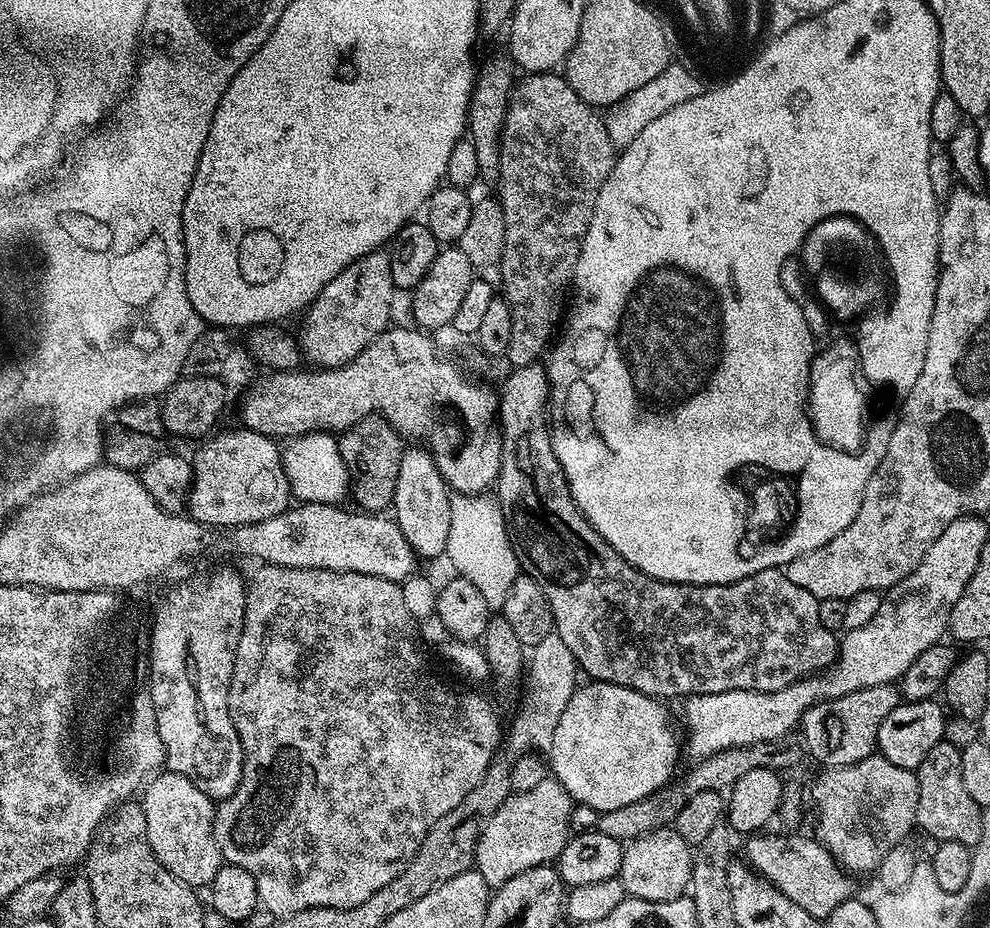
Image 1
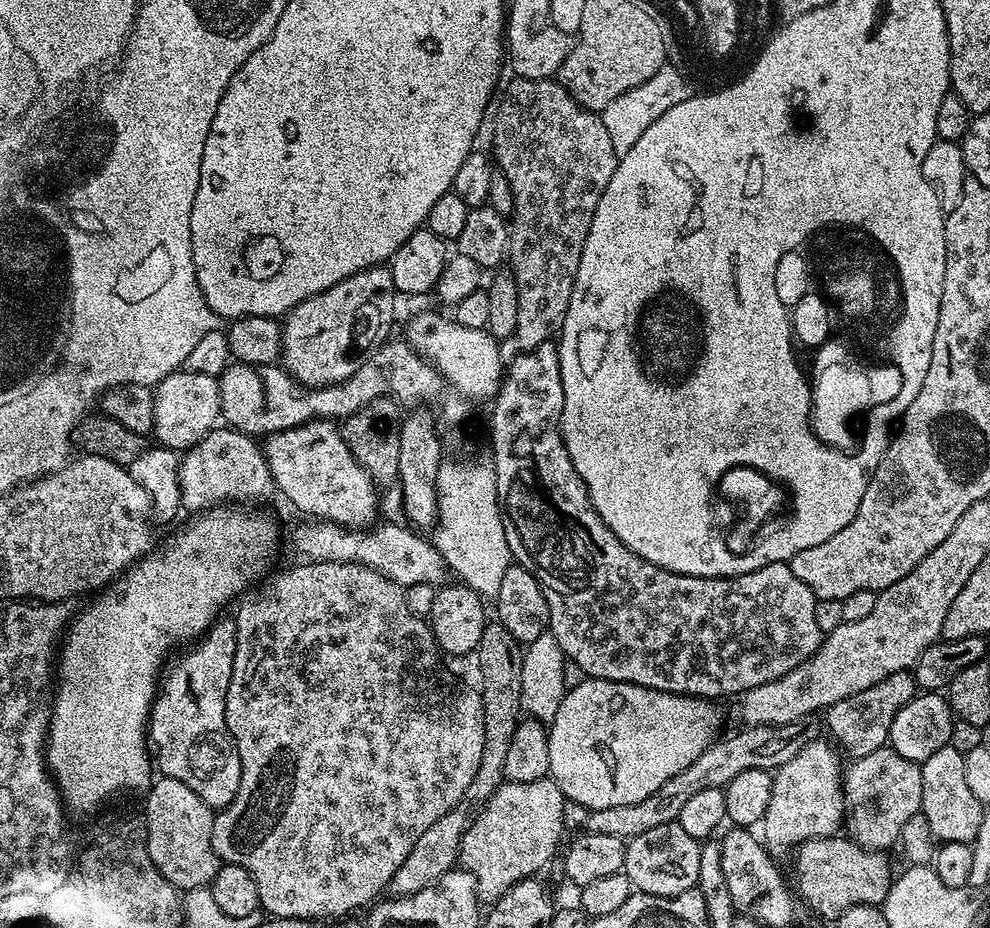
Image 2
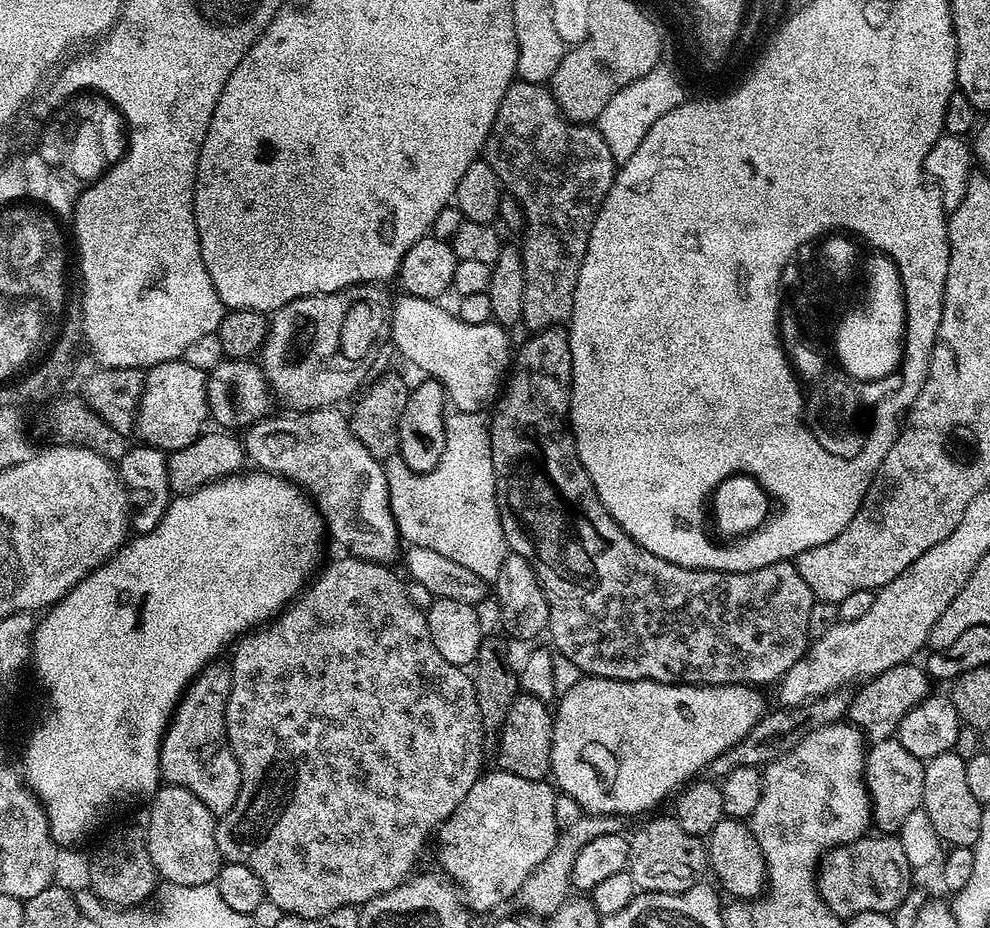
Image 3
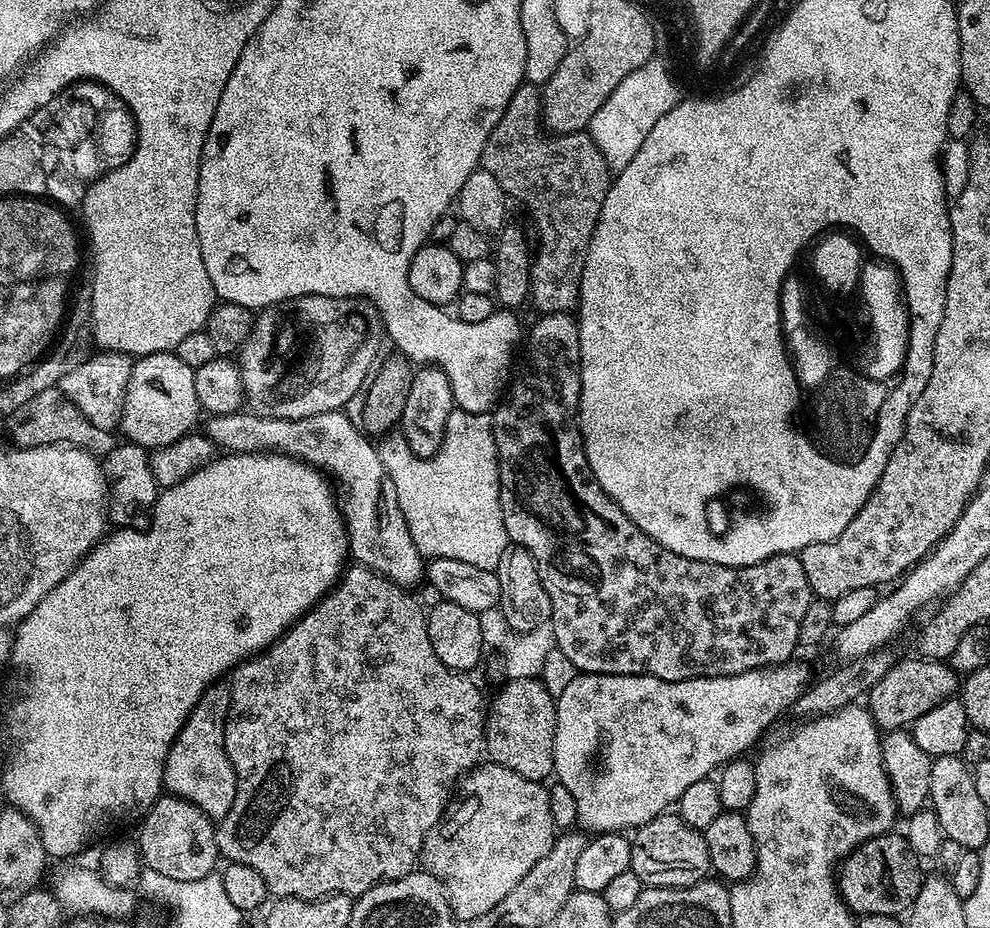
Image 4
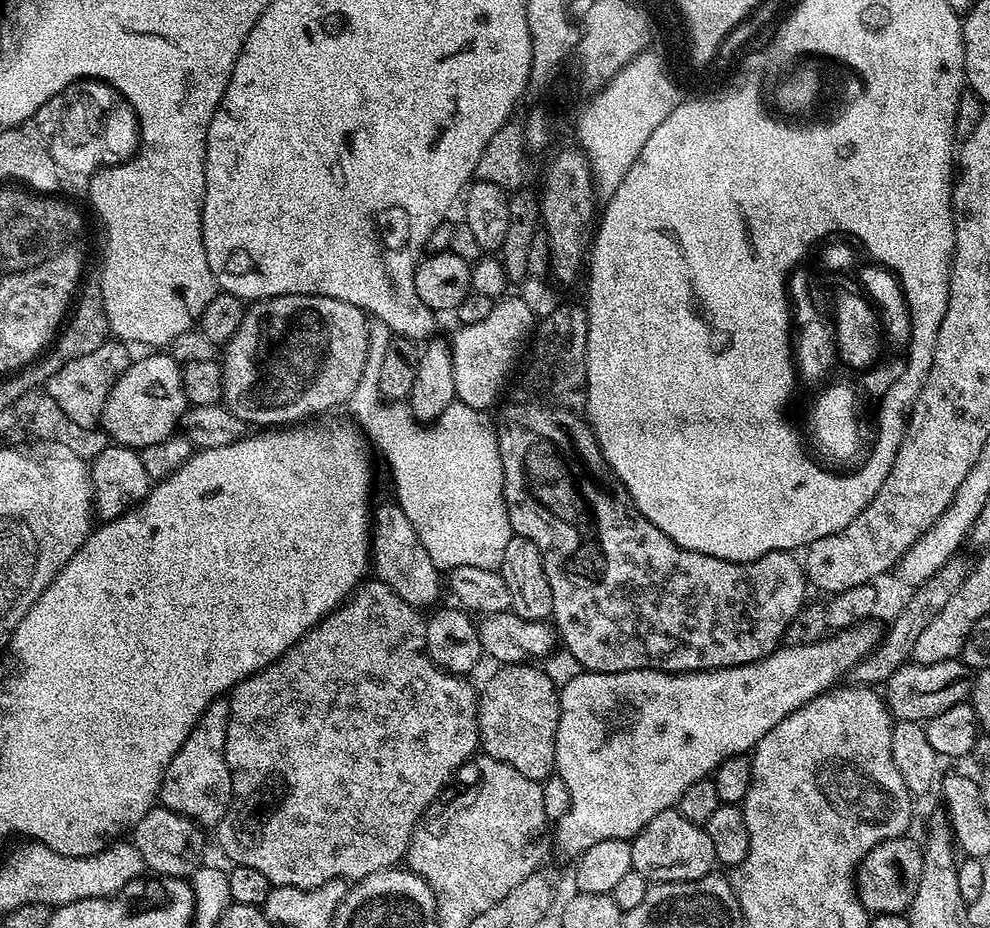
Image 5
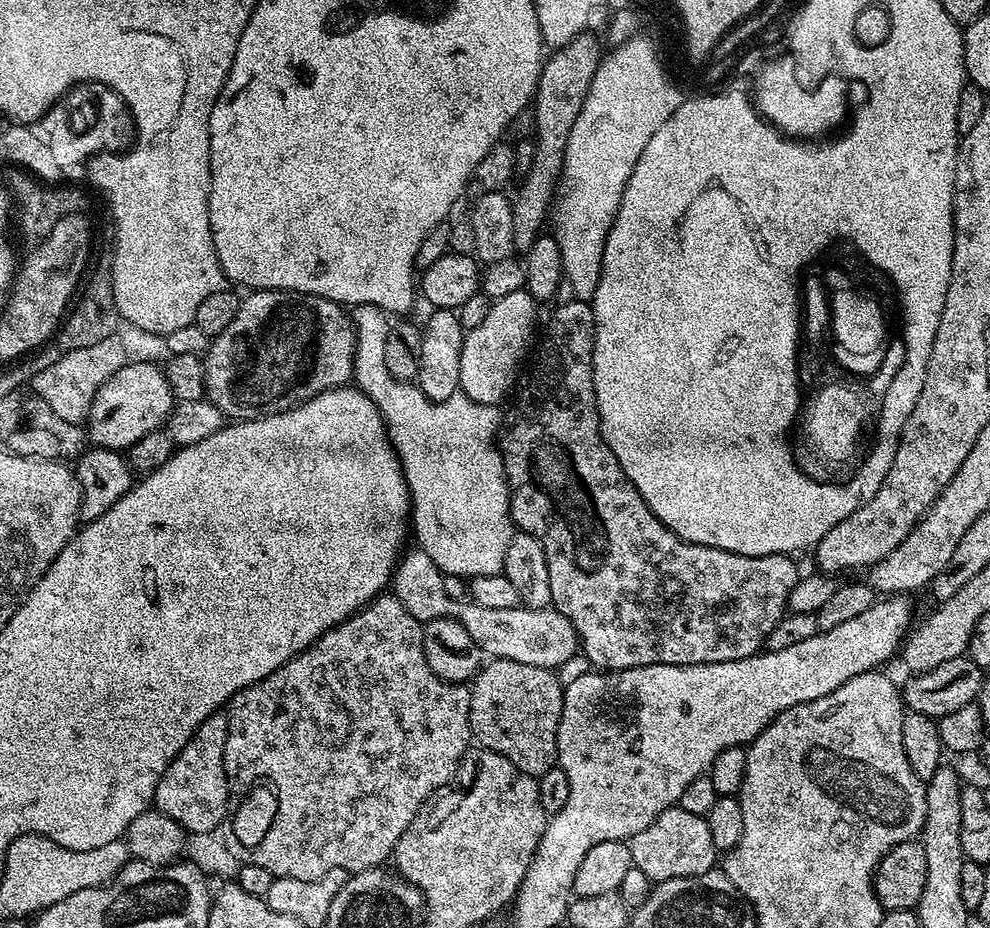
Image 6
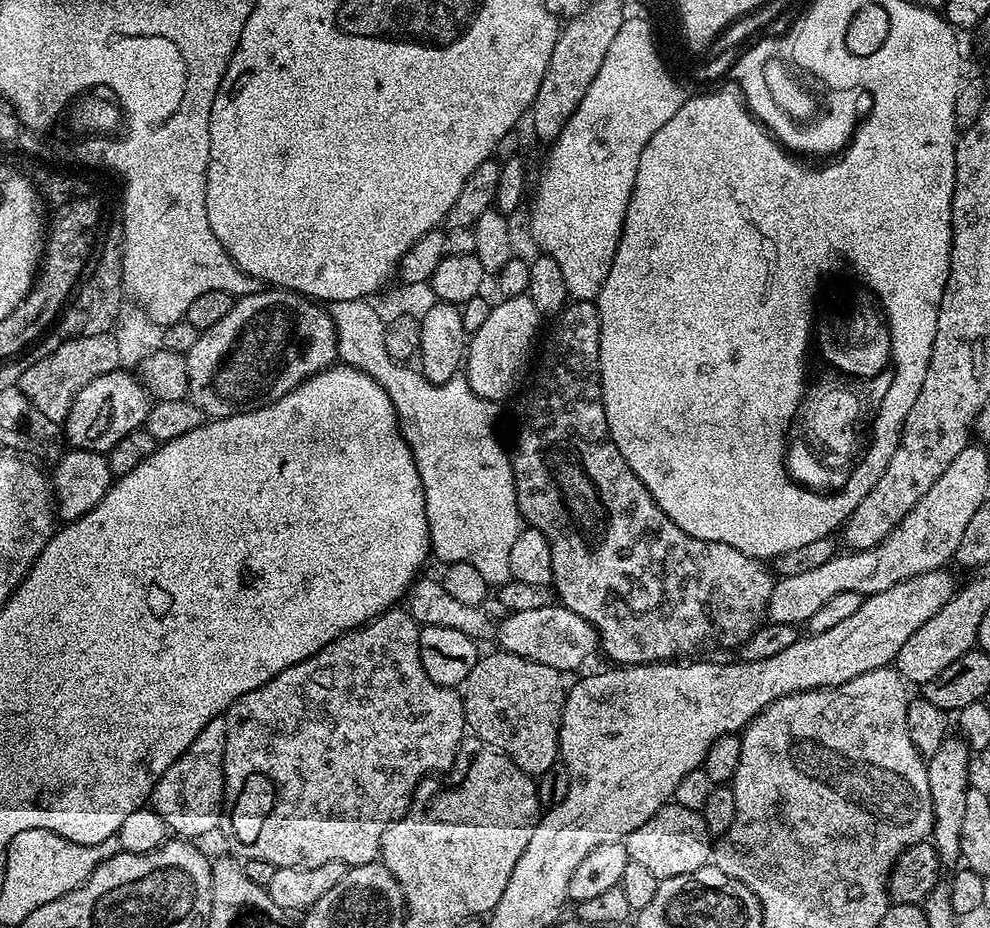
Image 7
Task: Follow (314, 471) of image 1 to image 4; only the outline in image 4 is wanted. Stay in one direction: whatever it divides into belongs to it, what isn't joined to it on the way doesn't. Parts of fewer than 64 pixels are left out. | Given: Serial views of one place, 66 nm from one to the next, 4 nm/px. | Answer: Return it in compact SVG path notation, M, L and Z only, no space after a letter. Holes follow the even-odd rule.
M241 410L221 416L209 415L207 419L206 435L217 449L225 453L277 451L319 468L333 481L340 480L340 488L344 491L342 515L351 559L357 565L385 576L400 588L415 589L415 584L425 579L426 560L414 546L414 538L410 538L410 526L406 526L406 518L402 518L398 506L398 490L394 490L386 466L382 466L376 444L368 441L371 439L347 411L323 412L310 418L287 420Z

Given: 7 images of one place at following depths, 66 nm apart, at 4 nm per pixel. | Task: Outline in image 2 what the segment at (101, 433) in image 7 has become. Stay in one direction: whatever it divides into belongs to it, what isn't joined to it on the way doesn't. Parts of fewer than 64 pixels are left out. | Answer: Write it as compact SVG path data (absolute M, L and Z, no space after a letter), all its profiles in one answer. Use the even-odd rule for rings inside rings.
M183 370L171 372L155 385L153 396L153 422L151 435L162 448L173 448L183 453L217 427L220 415L220 382L215 376L190 373Z

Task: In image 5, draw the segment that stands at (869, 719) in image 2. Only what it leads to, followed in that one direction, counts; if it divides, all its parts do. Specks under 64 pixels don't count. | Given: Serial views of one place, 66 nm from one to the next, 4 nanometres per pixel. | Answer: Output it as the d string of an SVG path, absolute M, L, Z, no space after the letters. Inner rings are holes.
M958 658L933 664L909 662L890 676L882 694L893 719L925 723L950 710L950 706L965 703L972 694L973 675L973 669L968 668Z

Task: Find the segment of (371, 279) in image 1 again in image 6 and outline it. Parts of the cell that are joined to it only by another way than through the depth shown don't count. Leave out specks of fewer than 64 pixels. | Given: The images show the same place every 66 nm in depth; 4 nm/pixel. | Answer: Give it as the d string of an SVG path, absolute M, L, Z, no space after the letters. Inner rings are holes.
M275 288L252 290L241 299L237 316L221 333L211 337L208 349L204 352L204 396L216 409L224 413L229 421L257 420L270 414L284 412L295 404L304 404L310 398L322 394L328 388L345 387L353 379L352 367L356 357L356 330L352 327L352 317L341 305L321 296L311 296L305 292L278 292Z

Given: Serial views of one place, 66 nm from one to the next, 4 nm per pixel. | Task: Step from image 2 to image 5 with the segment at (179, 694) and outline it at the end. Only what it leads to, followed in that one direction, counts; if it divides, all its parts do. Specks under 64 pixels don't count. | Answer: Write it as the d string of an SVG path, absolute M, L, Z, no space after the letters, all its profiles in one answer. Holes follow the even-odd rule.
M221 698L210 702L194 730L190 730L186 742L182 742L182 750L174 754L162 778L159 803L190 818L197 826L219 825L220 820L228 813L228 807L232 805L232 775L224 753L229 714L230 706L227 699Z

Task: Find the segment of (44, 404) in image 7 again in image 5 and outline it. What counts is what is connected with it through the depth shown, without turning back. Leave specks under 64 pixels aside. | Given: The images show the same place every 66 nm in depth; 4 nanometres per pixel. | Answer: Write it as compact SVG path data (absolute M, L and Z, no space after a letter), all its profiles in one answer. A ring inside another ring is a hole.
M107 340L96 351L80 356L60 368L44 385L45 393L54 398L66 416L77 422L78 426L92 429L99 425L101 410L104 408L109 390L129 368L131 361L128 346L123 341Z

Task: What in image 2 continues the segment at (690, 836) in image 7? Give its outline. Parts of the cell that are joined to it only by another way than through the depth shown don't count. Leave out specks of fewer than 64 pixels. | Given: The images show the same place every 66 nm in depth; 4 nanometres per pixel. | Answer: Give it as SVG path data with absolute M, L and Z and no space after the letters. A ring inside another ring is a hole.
M678 822L657 826L655 830L646 830L638 838L627 841L626 858L622 869L633 889L637 892L655 896L677 896L693 891L700 880L701 841L690 838Z

